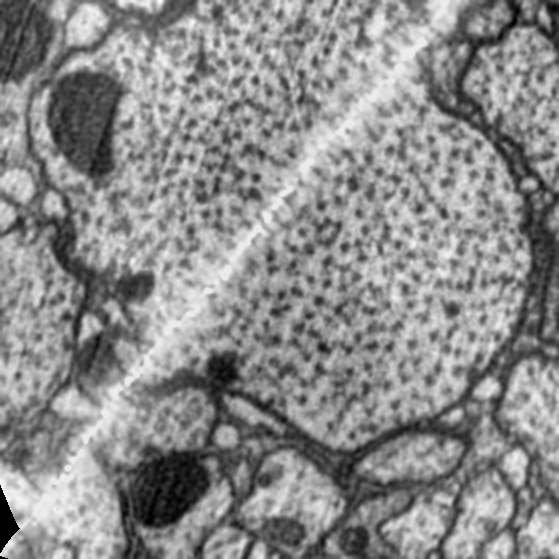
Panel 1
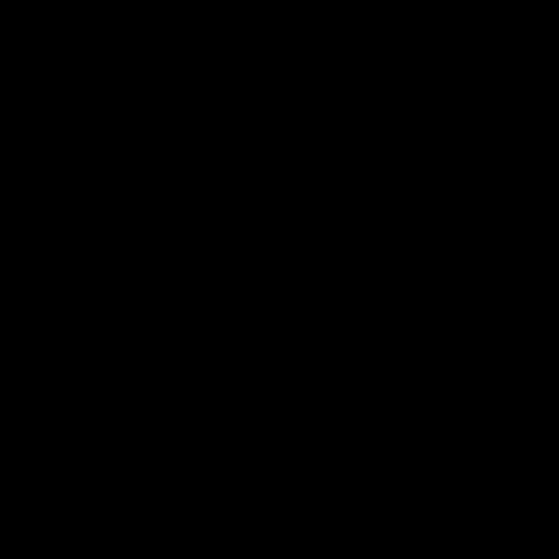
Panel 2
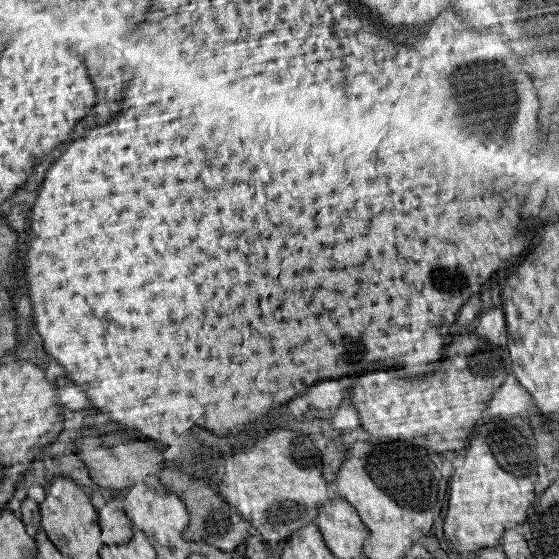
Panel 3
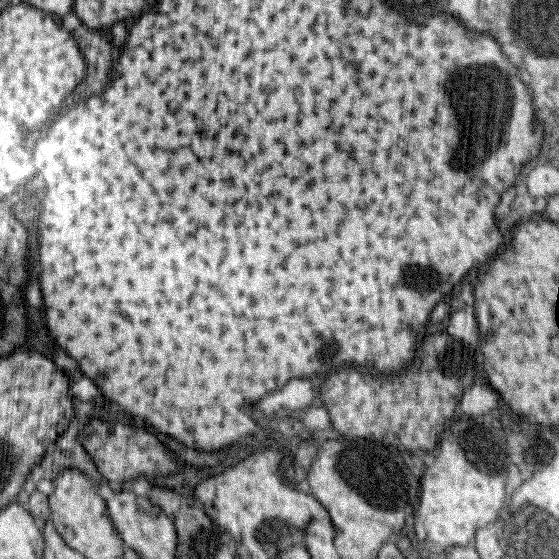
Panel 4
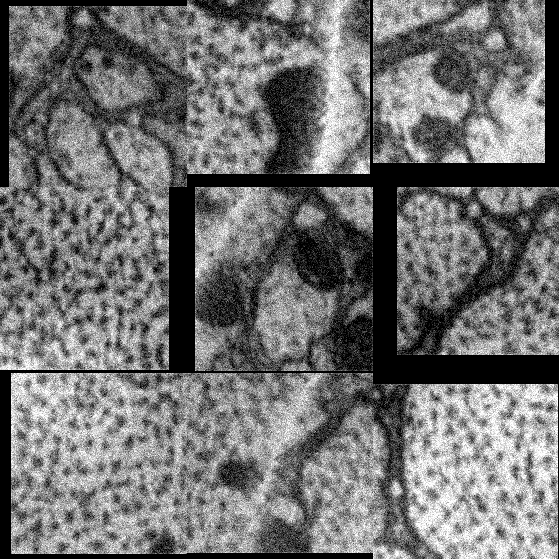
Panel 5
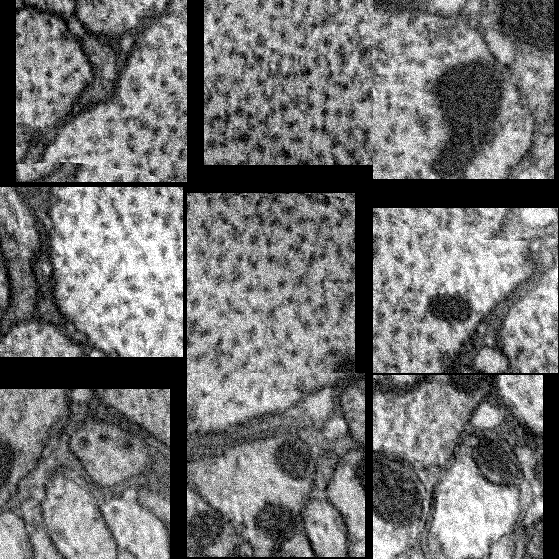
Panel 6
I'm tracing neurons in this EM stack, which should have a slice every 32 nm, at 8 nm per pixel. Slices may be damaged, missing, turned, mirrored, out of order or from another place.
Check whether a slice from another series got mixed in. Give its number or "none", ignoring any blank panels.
none

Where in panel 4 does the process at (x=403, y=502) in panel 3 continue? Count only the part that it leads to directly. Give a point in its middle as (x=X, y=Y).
(x=366, y=487)

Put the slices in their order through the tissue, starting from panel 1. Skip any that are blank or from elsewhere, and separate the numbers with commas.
1, 3, 4, 5, 6

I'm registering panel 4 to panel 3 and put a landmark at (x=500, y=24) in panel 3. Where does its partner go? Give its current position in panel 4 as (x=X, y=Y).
(x=492, y=31)

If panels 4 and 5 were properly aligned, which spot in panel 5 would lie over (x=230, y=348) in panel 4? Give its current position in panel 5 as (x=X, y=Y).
(x=60, y=548)

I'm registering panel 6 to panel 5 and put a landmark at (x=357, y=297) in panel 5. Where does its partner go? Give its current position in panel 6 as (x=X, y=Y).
(x=536, y=497)

